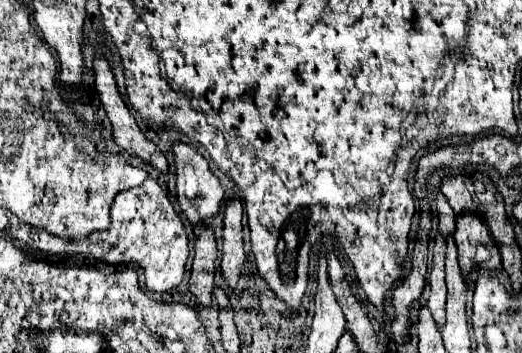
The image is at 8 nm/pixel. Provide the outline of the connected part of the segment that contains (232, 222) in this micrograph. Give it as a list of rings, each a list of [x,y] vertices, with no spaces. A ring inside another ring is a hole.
[[[239,197],[225,201],[225,217],[223,217],[223,257],[221,257],[221,273],[227,277],[229,285],[235,287],[241,267],[245,261],[243,251],[243,233],[241,233],[243,205]]]

